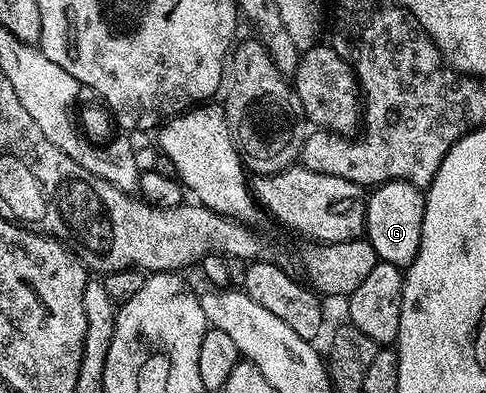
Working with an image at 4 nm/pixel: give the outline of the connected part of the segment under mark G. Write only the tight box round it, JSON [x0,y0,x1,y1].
[365,181,425,267]

